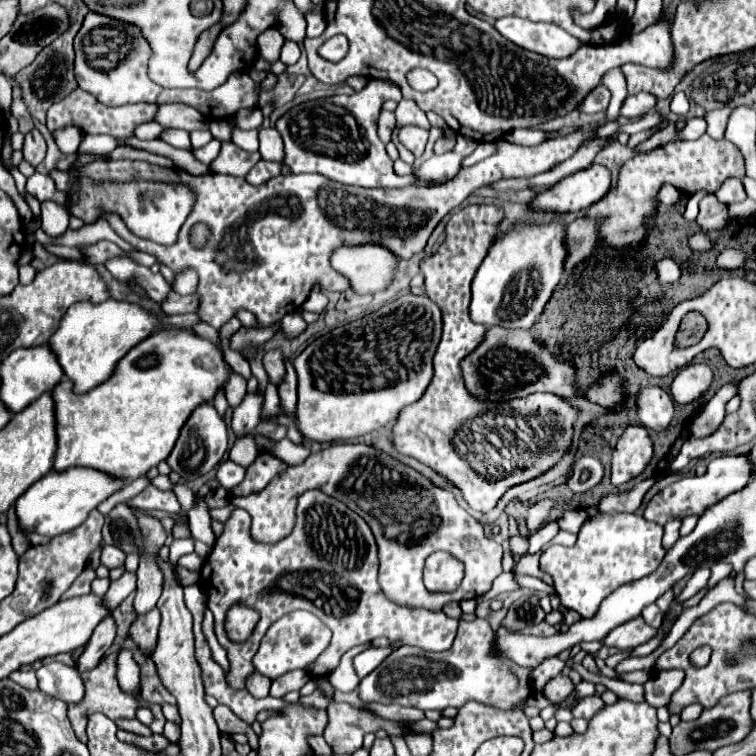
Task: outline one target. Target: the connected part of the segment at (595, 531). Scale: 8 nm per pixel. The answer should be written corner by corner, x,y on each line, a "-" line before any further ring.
599,514
583,524
575,546
549,546
541,554
541,570
553,578
555,592
565,608
591,618
613,590
659,568
665,556
661,538
663,528
639,514

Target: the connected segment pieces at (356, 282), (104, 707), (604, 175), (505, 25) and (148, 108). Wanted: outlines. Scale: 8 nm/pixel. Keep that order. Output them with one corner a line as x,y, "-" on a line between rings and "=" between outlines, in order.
367,244
367,246
341,246
331,254
331,266
349,280
349,286
355,294
375,294
381,290
387,290
389,284
395,280
395,268
397,268
397,256
389,252
387,248
379,244
=
117,652
107,654
97,668
93,668
91,672
81,672
83,684
85,684
85,698
79,704
69,704
69,720
71,726
75,730
75,734
79,736
79,740
87,742
87,734
85,734
85,726
87,726
87,718
93,712
103,712
105,716
109,716
111,720
119,720
119,718
135,718
137,710
141,708
139,700
133,694
127,694
119,688
117,684
=
591,164
585,170
565,176
553,188
537,194
531,202
537,210
577,212
601,200
611,188
611,172
605,166
=
499,18
495,28
515,46
547,58
567,58
579,48
579,40
555,24
523,18
=
77,88
75,92
71,92
71,96
63,98
61,102
57,102
55,106
49,108
47,128
53,130
53,128
63,128
67,124
75,124
85,134
109,134
109,136
115,136
115,138
129,138
129,136
133,136
133,130
139,124
153,120
155,112
157,112
155,104
127,104
127,106
119,106
119,108
103,106
101,102
95,100
95,96

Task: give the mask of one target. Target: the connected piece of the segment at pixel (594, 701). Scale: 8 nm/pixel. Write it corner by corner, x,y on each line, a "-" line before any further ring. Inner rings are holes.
593,694
593,696
587,696
587,698
579,698
575,708
571,710
571,714
575,718
591,720
591,716
595,716
595,712
599,712
599,708
603,708
603,700
597,694

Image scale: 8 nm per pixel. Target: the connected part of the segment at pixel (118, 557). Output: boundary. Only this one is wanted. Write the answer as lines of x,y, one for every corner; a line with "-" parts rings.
105,546
103,548
103,554
101,554
101,564
103,566
107,566
111,570
111,568
117,568
117,566
123,566
123,562
125,562
125,552
121,552
115,546

